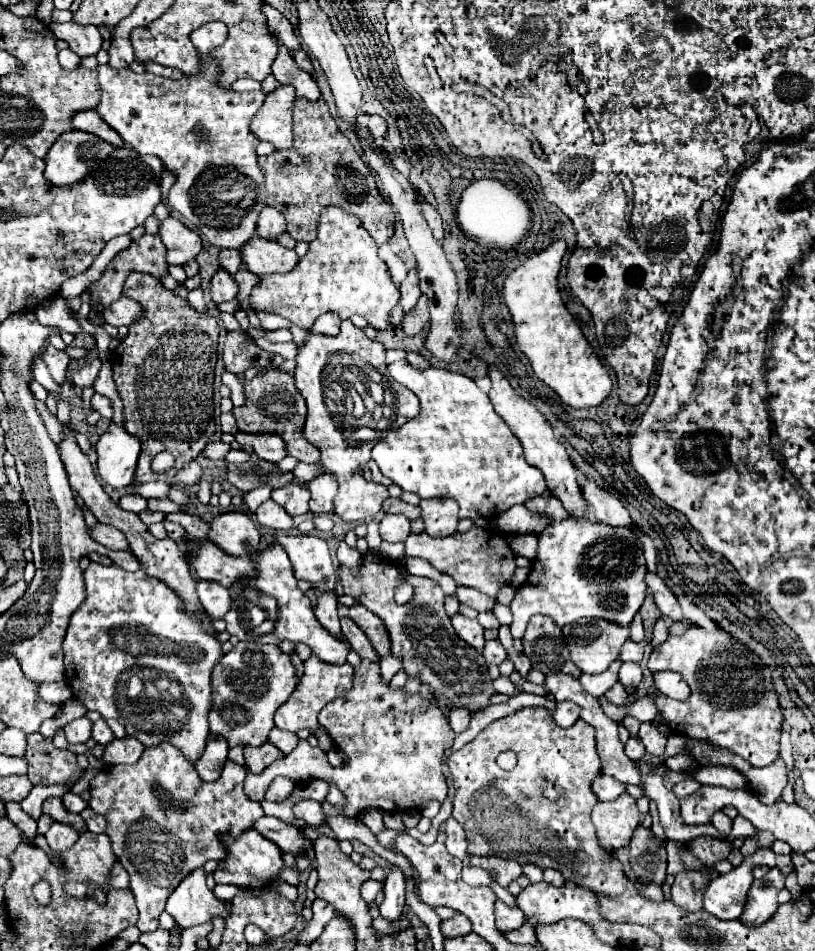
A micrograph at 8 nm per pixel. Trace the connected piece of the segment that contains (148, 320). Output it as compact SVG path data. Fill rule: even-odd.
M131 272L125 280L123 294L145 308L145 320L129 328L127 338L119 342L109 358L113 380L123 402L125 430L141 440L133 486L155 480L171 484L173 472L179 472L197 458L215 434L213 372L219 324L213 316L193 310L185 298L163 288L163 284L149 274ZM163 450L175 456L175 468L169 474L153 474L149 464L153 456Z

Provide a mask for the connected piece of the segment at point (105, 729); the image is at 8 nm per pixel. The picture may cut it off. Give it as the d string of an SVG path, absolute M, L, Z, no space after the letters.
M103 718L93 724L93 734L91 736L97 740L97 744L103 744L103 746L107 746L109 742L113 742L113 738L115 738L113 736L113 730L105 724Z

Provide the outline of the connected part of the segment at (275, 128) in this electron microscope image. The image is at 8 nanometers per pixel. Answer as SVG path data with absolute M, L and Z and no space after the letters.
M279 86L267 94L263 106L251 122L251 132L259 140L273 142L277 150L293 146L293 100L295 92L289 86Z

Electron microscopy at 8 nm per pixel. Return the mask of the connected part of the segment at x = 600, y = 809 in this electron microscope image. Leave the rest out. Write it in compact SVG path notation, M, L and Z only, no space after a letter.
M623 792L613 802L597 802L591 814L597 838L605 850L619 850L629 844L633 830L641 822L635 798Z

